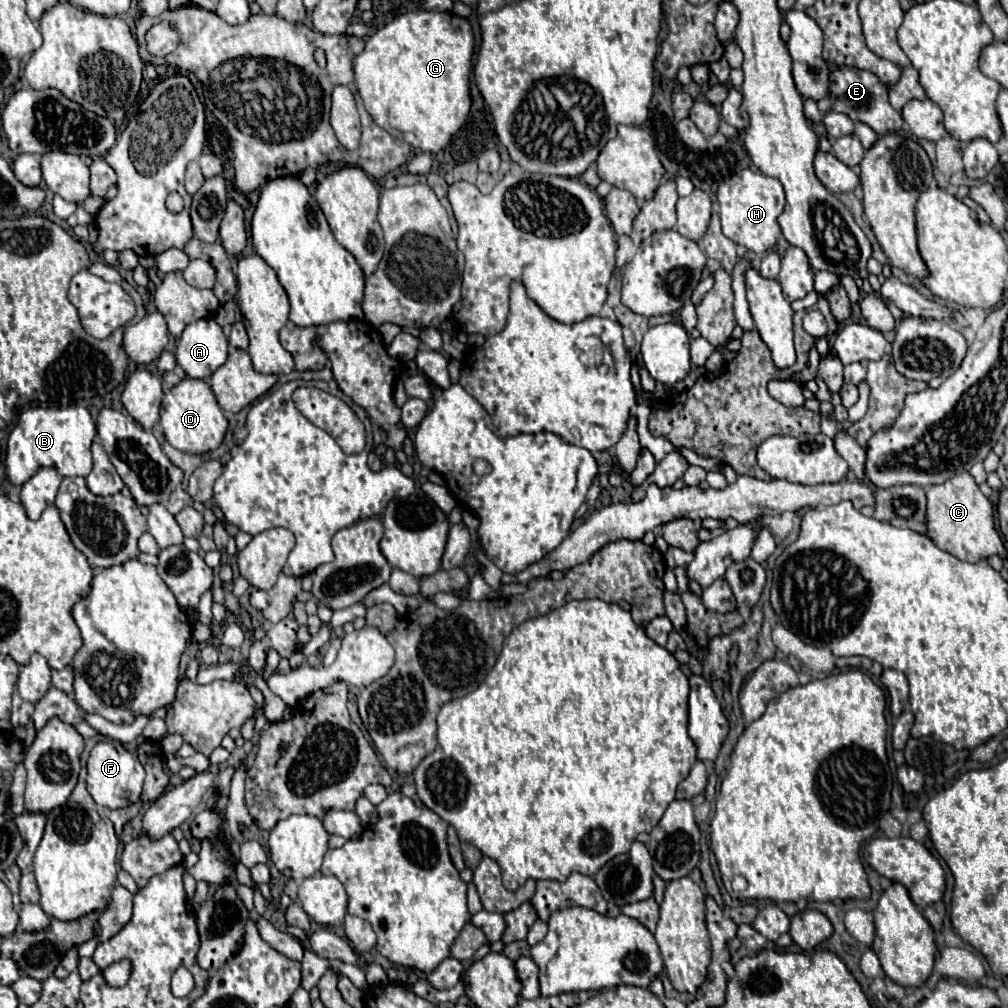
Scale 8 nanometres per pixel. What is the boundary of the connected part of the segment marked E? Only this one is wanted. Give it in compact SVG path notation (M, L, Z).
M836 67L832 71L832 93L830 99L834 103L832 111L838 113L846 113L850 115L854 121L862 121L866 125L870 125L874 131L878 131L878 135L888 135L902 129L904 119L898 111L894 111L894 107L888 101L888 91L880 85L880 81L876 79L874 73L870 71L858 71L852 67Z

